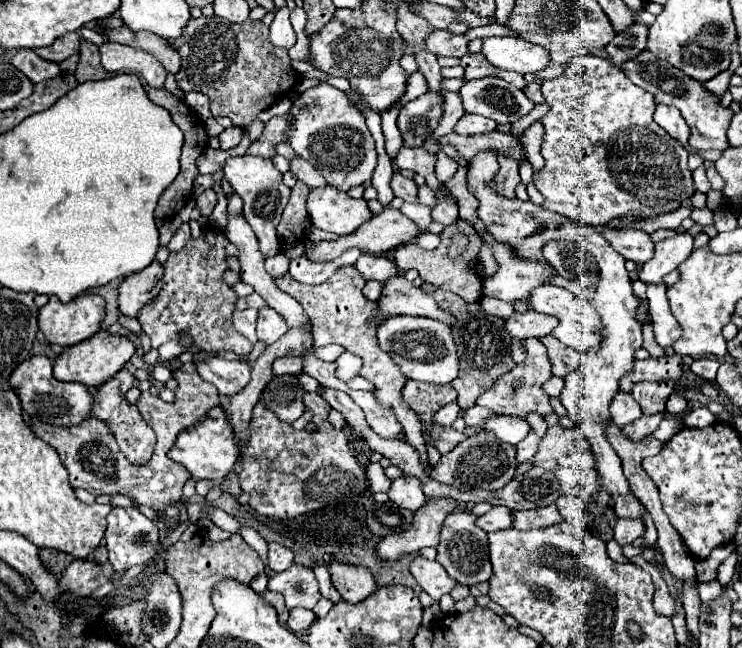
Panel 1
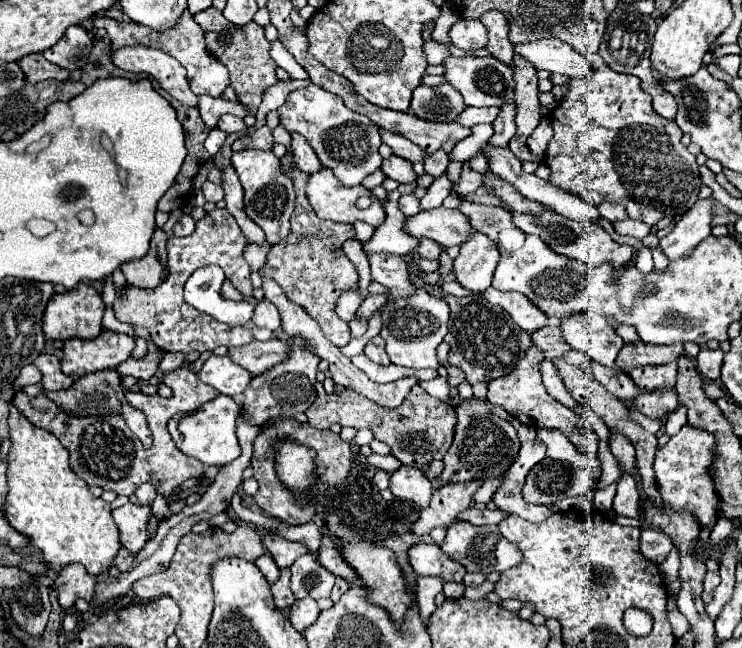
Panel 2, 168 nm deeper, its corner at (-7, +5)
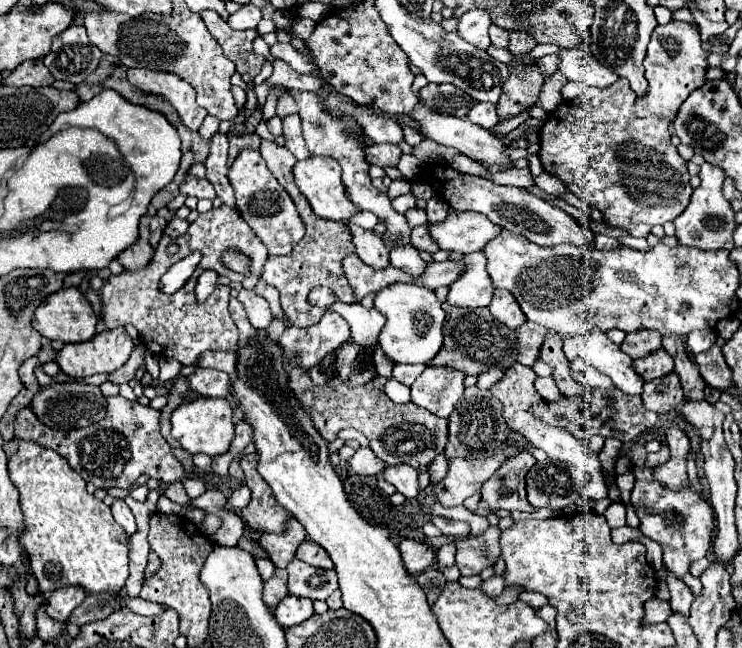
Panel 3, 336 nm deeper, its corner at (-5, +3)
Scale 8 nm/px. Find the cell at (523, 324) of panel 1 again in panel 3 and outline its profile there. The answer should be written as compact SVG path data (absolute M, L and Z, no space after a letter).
M495 289L493 303L489 305L489 311L491 311L491 315L493 315L499 323L507 325L509 329L515 329L515 327L519 327L521 323L527 321L525 315L523 315L523 311L521 311L521 307L519 307L519 303L517 303L517 301L513 299L513 295L511 295L509 291L505 291L505 289Z

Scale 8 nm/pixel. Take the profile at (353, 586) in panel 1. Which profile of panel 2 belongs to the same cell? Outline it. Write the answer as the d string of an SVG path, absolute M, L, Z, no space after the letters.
M321 547L319 549L319 563L325 567L325 569L329 569L333 575L337 575L337 577L343 577L345 581L349 581L349 583L353 583L359 575L357 575L357 571L343 559L343 555L341 555L341 551L337 551L335 547Z

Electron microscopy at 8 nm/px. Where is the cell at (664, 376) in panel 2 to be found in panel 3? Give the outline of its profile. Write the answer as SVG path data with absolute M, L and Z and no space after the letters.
M659 347L657 351L649 353L647 357L641 357L641 359L635 359L635 371L645 379L657 379L659 375L667 375L669 371L673 371L673 359L671 355Z

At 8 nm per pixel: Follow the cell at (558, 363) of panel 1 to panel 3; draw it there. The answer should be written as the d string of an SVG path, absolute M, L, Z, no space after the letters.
M525 321L521 327L515 329L515 335L517 335L517 341L519 341L519 355L517 355L517 361L521 365L533 365L537 361L537 355L539 355L539 349L541 349L541 343L545 341L545 335L549 331L537 323L531 323L531 321Z

